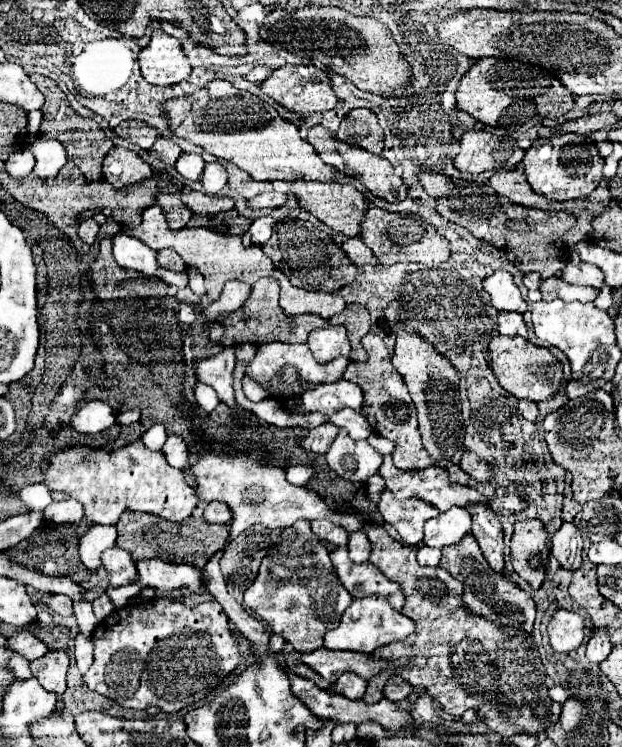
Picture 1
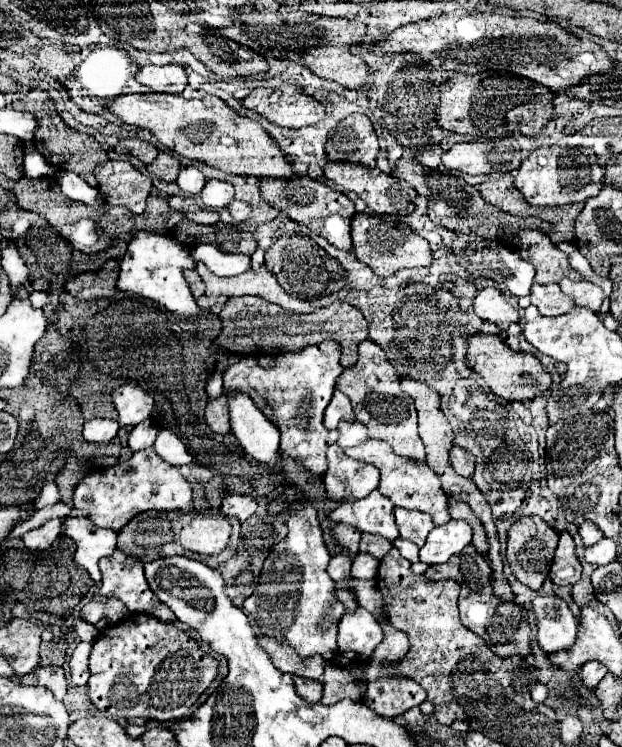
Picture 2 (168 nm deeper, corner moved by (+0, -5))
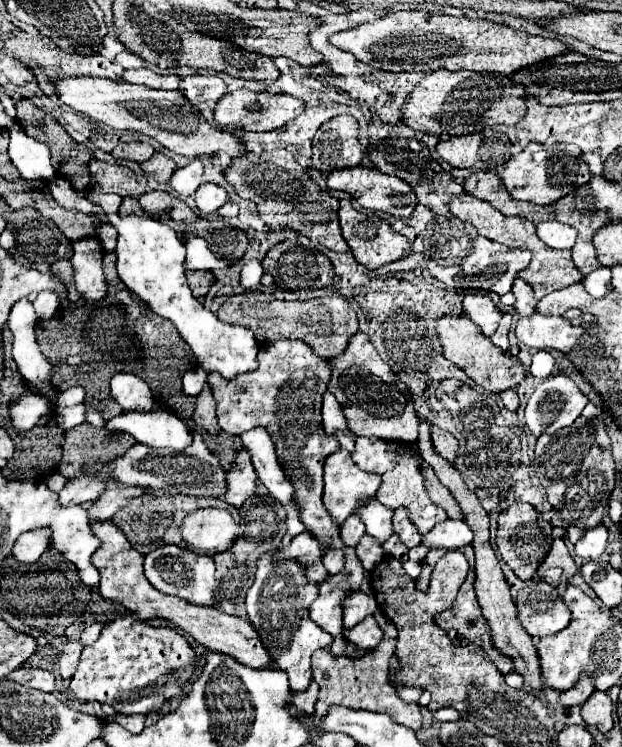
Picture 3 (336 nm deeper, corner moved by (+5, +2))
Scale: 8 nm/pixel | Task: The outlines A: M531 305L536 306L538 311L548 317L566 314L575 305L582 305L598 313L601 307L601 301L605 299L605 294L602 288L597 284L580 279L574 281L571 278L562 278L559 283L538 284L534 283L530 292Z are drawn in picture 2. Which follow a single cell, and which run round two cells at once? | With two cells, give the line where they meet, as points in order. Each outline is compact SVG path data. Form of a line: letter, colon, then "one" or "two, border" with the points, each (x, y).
A: two, border (559, 283), (559, 288), (570, 296), (575, 304)

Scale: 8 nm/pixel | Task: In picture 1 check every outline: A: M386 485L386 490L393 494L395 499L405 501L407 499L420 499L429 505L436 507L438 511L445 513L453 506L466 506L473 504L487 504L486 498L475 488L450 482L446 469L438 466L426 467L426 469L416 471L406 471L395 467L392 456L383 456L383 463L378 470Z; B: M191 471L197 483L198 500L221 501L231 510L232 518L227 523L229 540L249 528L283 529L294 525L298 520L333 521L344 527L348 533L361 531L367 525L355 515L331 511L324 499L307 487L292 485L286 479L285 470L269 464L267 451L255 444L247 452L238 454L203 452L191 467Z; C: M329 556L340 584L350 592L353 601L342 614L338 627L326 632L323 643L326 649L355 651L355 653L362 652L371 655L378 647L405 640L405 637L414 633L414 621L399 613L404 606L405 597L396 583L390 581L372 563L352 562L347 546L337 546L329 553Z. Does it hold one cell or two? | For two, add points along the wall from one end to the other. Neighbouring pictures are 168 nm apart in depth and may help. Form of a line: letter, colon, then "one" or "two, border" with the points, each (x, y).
A: one
B: one
C: two, border (353, 599), (372, 594), (381, 595), (398, 612)

